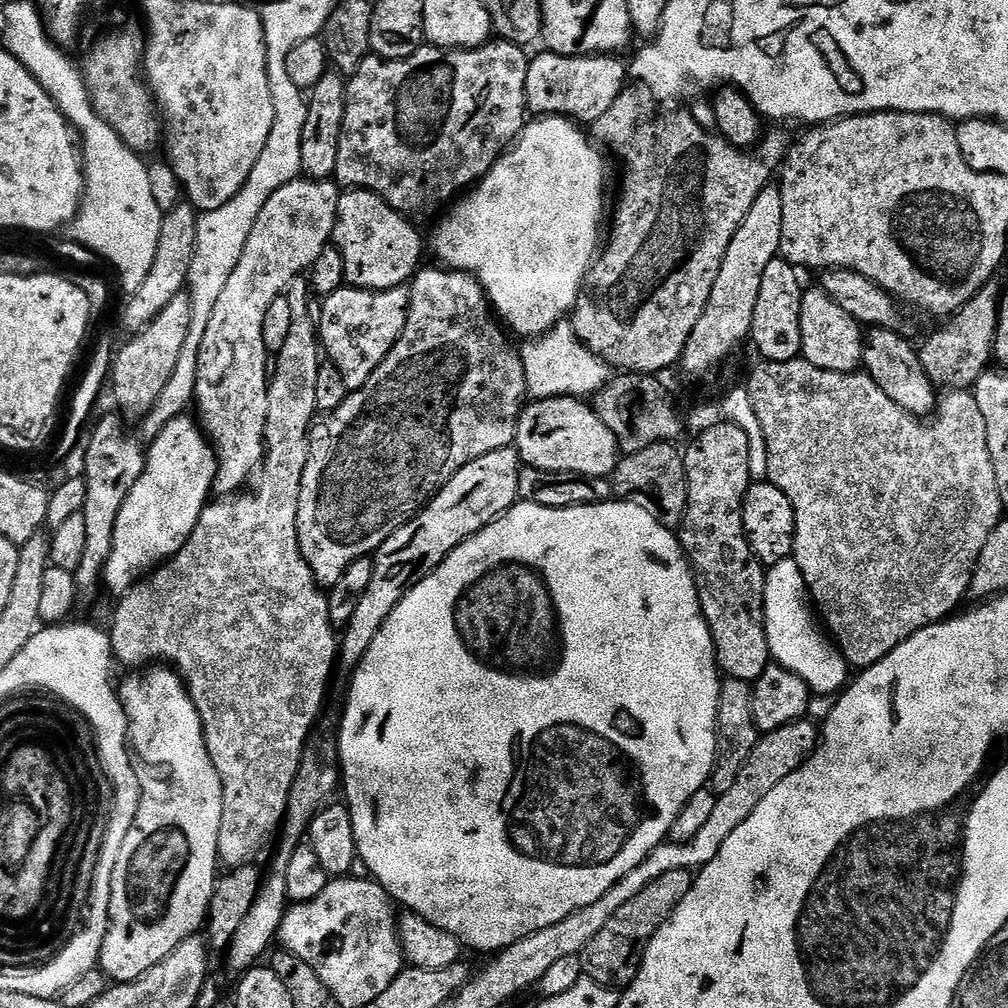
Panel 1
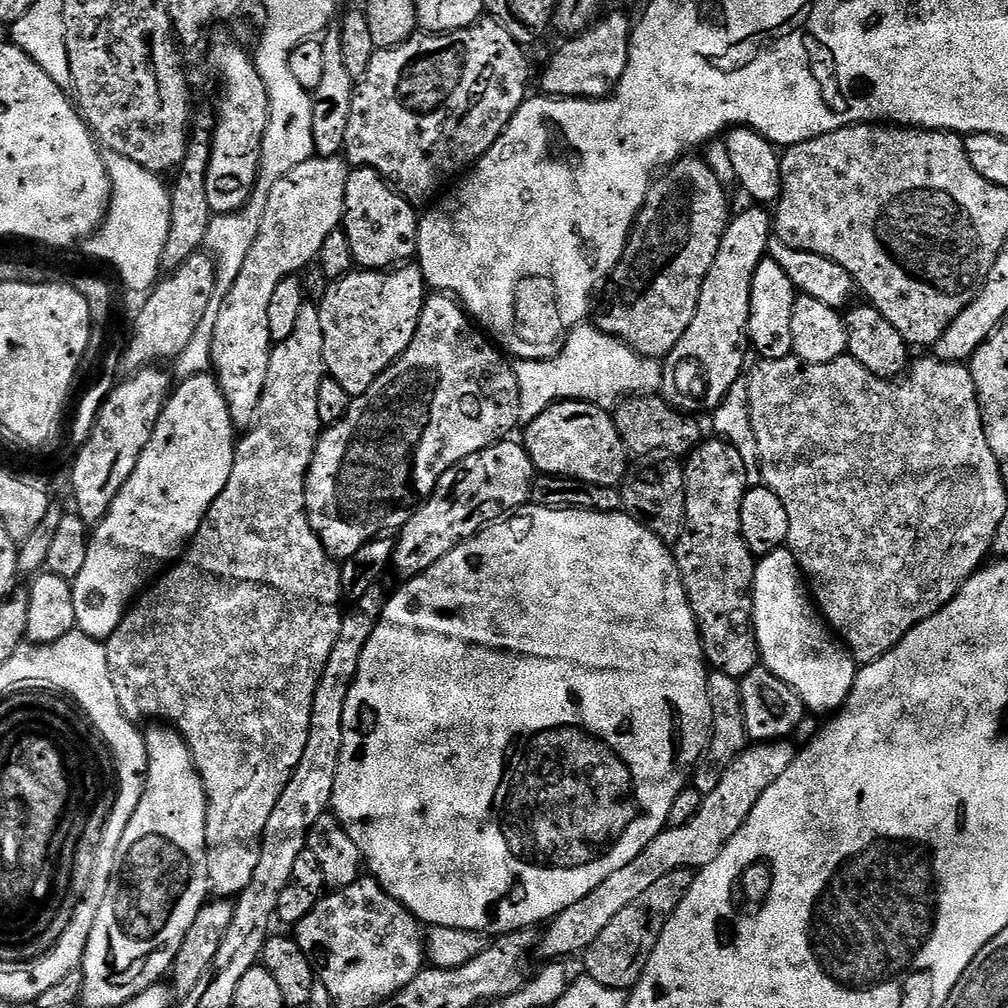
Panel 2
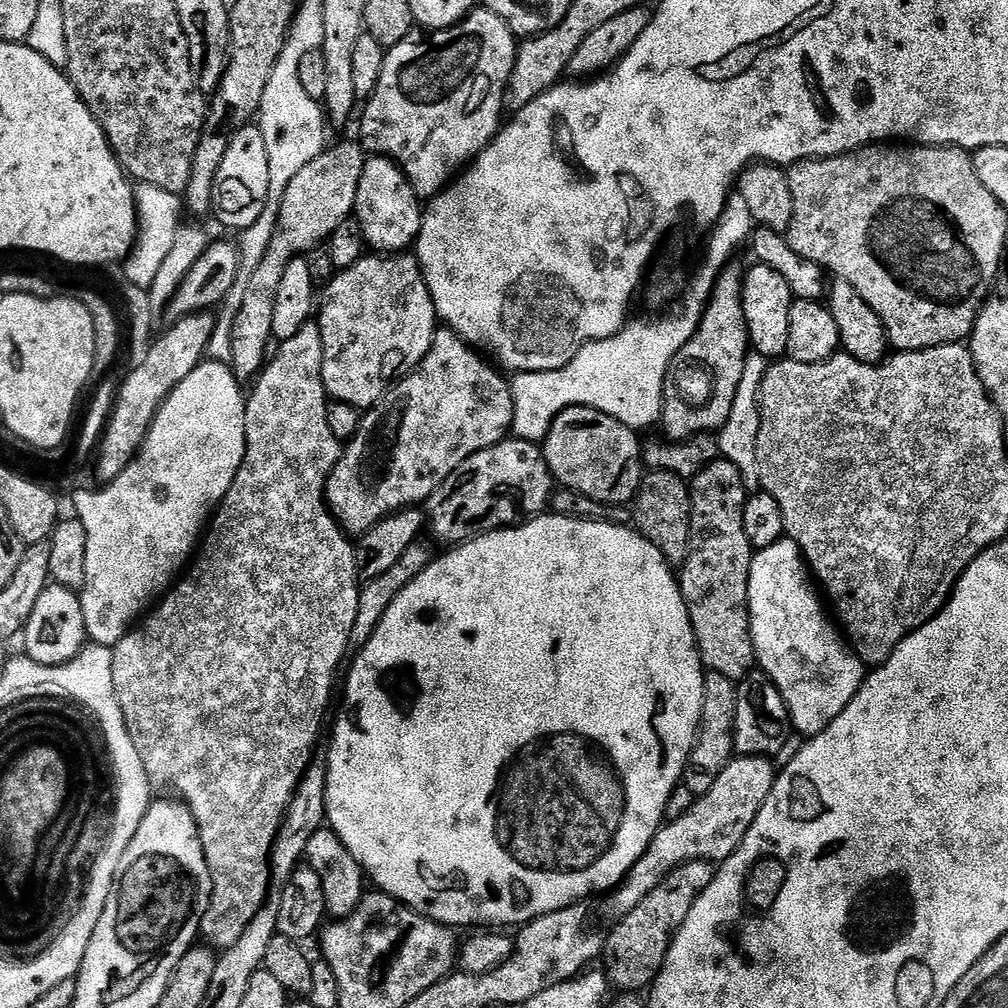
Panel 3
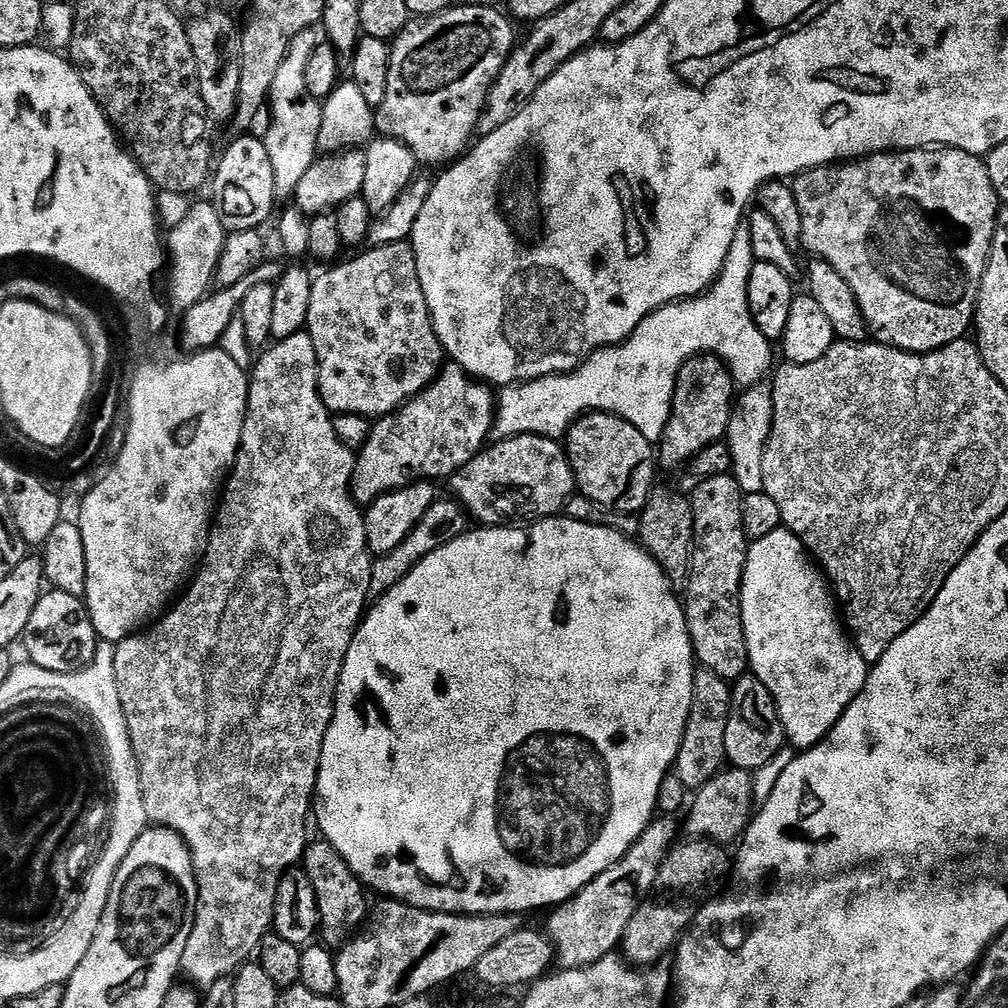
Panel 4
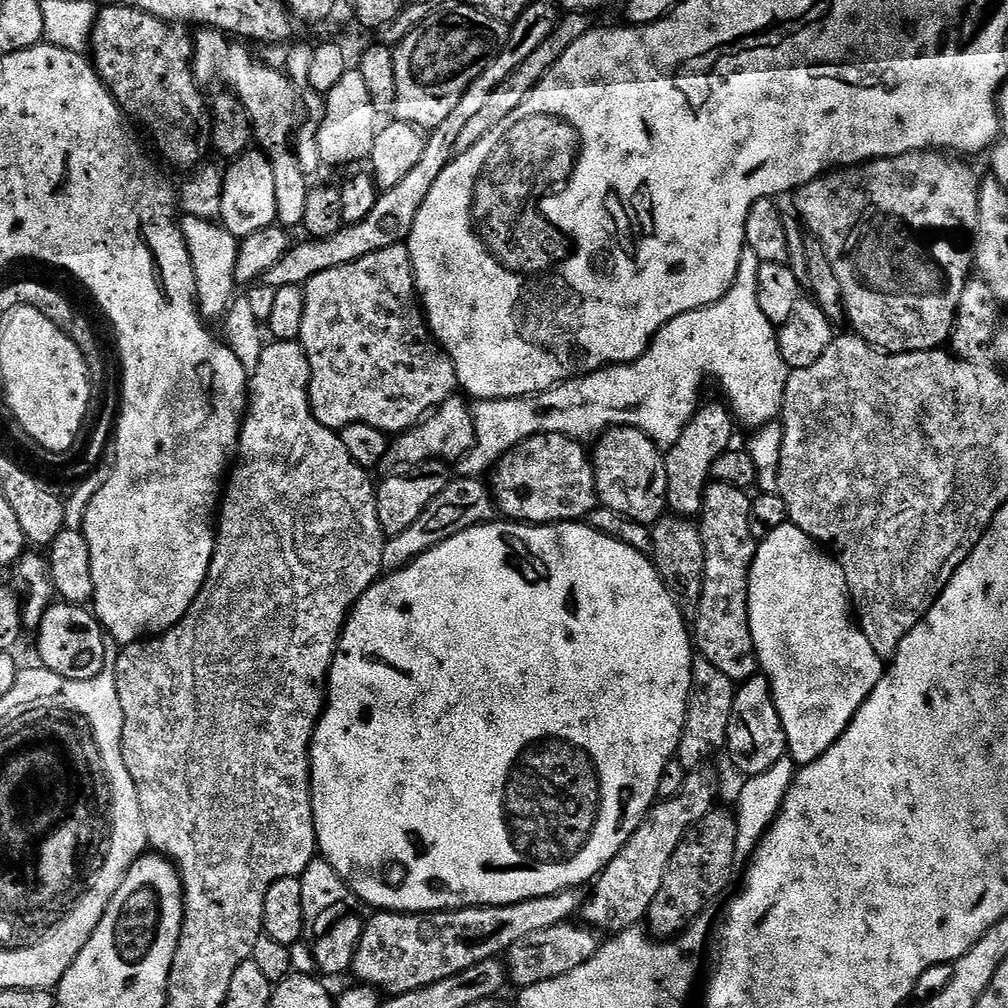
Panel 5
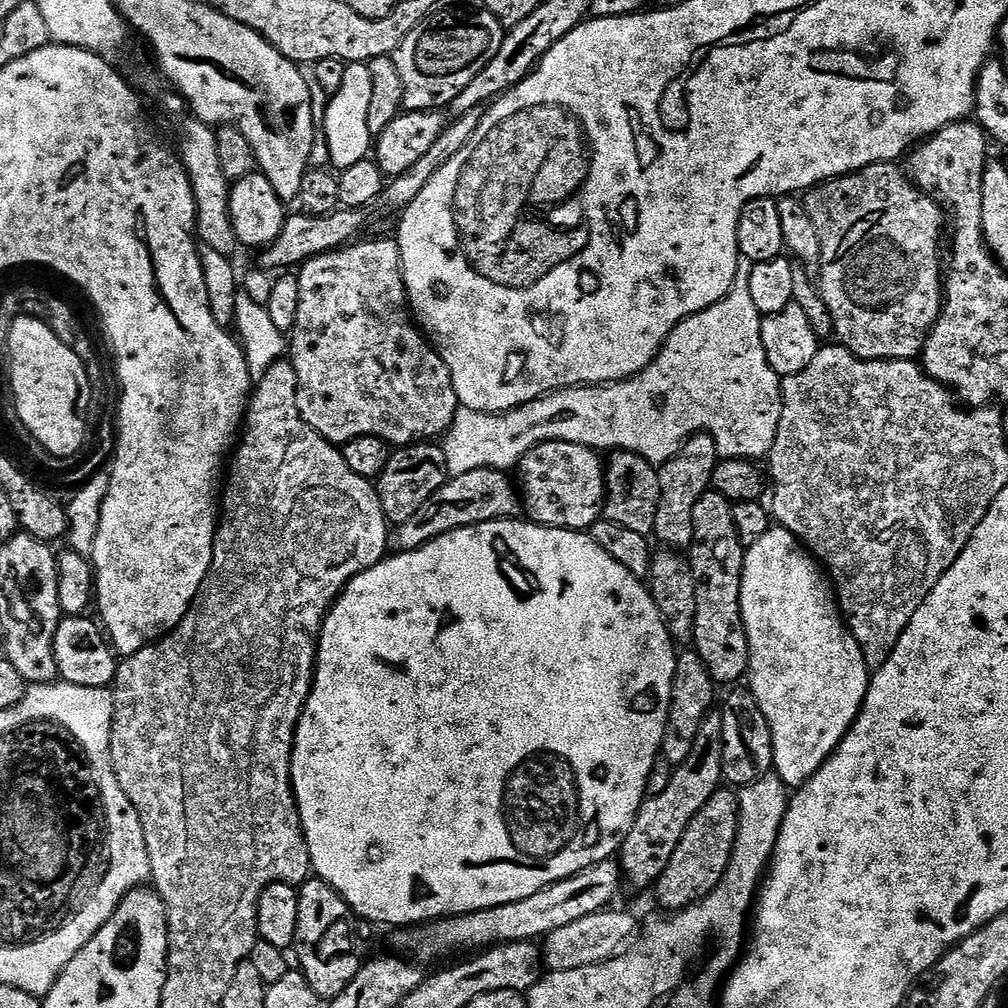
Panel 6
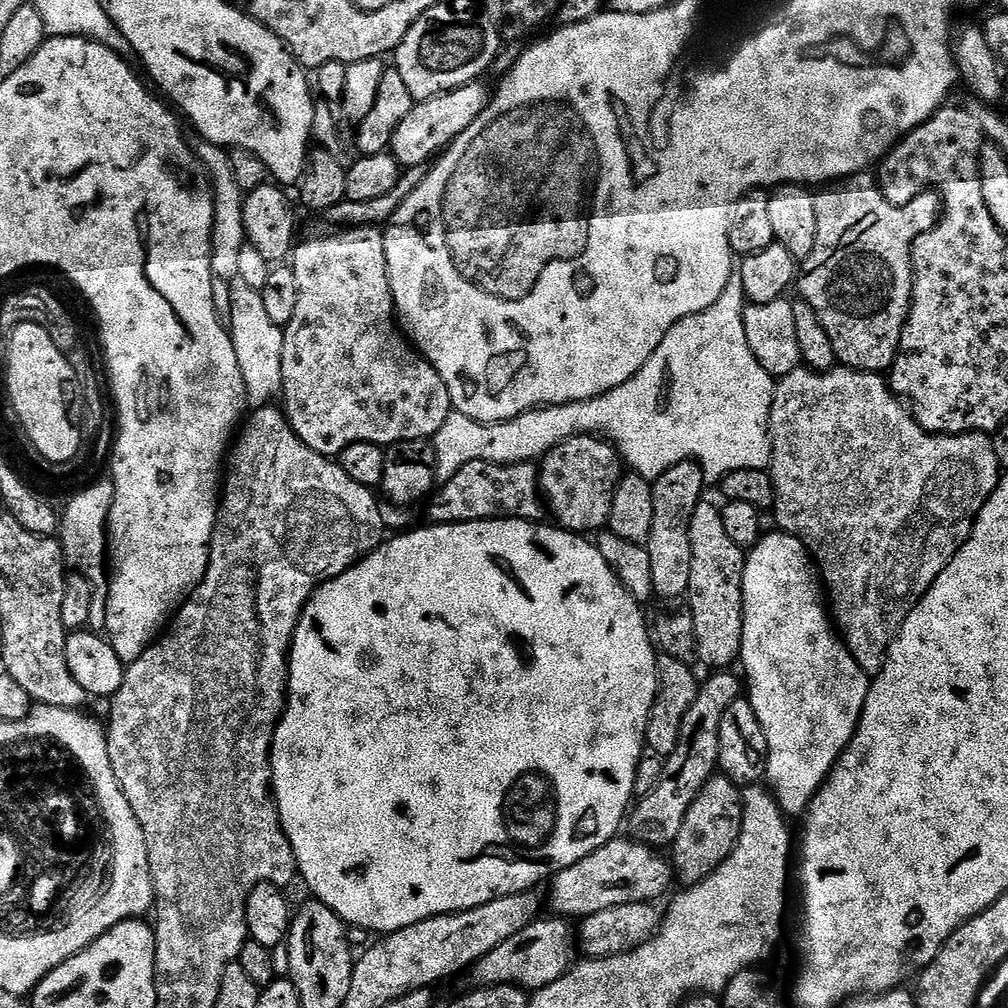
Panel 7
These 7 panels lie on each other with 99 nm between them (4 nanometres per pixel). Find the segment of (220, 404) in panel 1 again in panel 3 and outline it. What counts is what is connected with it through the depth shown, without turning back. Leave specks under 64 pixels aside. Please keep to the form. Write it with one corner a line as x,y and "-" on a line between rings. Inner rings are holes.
359,143
331,148
321,152
314,162
302,166
302,170
294,174
290,186
286,186
284,195
279,197
276,231
272,233
272,240
264,252
264,261
254,270
244,295
239,297
240,309
232,324
230,367
237,377
255,377
266,363
268,344
272,340
274,298
278,294
278,282
282,282
284,267
291,260
311,253
315,244
323,245
328,237
345,227
347,220
344,219
353,215
366,156

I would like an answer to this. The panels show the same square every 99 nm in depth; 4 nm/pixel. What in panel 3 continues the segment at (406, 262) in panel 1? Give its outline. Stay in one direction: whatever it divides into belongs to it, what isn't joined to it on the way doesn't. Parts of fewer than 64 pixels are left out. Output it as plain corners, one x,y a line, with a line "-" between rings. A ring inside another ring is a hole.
387,158
365,159
354,207
355,227
363,243
367,247
369,244
372,247
369,249
376,254
403,253
415,245
416,238
420,235
421,219
421,201
409,188
408,179
404,177
396,161

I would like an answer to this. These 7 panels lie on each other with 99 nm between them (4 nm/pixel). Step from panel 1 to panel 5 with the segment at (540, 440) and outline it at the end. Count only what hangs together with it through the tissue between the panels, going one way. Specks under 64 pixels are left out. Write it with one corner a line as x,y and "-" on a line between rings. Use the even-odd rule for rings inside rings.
610,428
595,444
590,459
596,473
599,503
639,524
655,524
668,508
668,483
661,449
637,428

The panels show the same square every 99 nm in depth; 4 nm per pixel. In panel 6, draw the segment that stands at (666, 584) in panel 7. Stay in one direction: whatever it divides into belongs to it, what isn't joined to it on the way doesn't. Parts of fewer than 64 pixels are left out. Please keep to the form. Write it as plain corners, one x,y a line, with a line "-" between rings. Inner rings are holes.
698,432
680,447
678,455
659,465
660,501
654,536
664,543
661,545
672,550
691,549
694,538
694,506
698,506
698,498
709,491
717,463
716,440
706,432

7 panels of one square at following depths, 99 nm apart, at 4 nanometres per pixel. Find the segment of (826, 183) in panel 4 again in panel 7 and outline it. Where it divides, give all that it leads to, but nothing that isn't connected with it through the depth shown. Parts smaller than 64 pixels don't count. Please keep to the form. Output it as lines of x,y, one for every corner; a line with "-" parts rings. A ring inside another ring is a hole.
868,174
849,176
839,186
832,186
824,191
828,190
829,192
819,193
816,196
818,239
814,241
814,250
810,250
810,258
806,258
799,265
798,288
800,284
800,292
798,292
798,296
799,299
808,303
810,310
814,310
814,314
818,314
818,322
822,322
826,334
830,334
830,342
834,346
834,354
843,367
851,368
853,372
878,372
884,374
891,369
892,363
896,361
904,323
907,322
908,312
912,309
912,242
914,237
906,226
906,218
903,211
885,198
883,192
878,187
877,181
873,177
871,180

